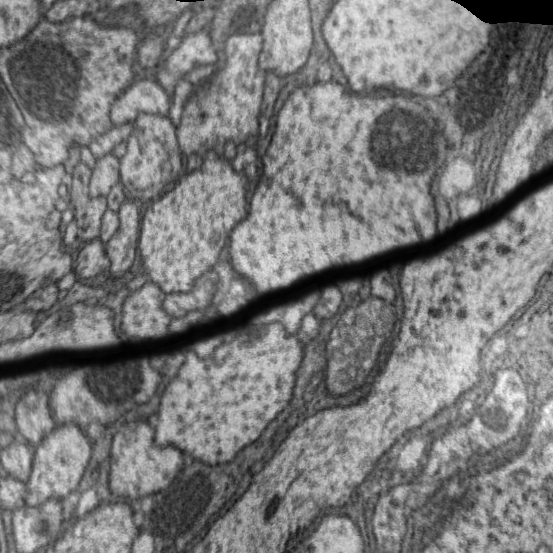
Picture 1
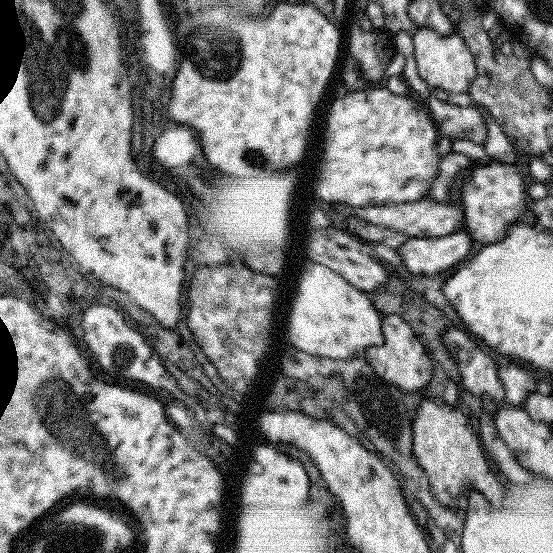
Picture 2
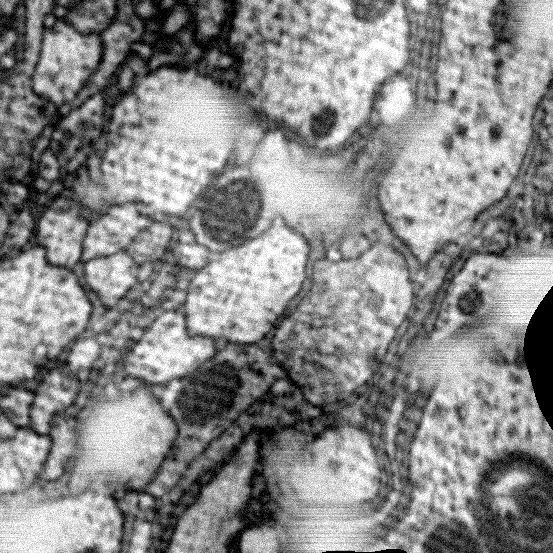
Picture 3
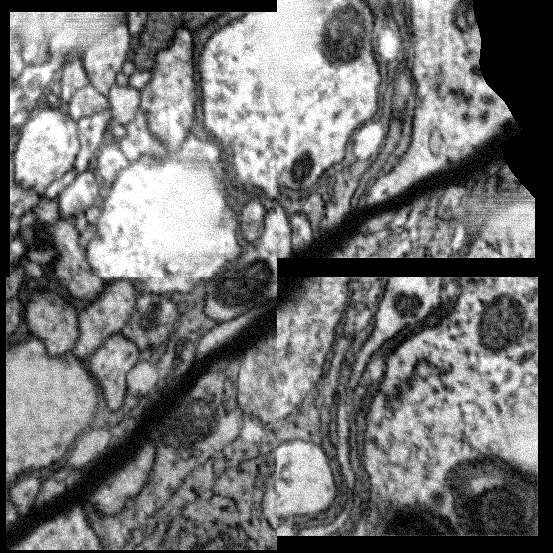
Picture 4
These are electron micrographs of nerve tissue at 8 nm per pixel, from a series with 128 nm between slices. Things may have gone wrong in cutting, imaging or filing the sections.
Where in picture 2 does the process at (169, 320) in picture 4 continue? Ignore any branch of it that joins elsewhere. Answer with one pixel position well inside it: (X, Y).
(374, 234)

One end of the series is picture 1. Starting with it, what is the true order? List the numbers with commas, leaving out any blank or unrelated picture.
1, 2, 3, 4

